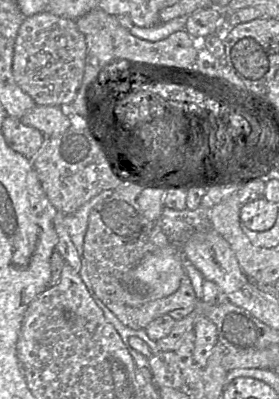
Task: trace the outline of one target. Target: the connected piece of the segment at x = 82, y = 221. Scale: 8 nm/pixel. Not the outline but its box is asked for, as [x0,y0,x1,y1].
[58,189,113,252]

